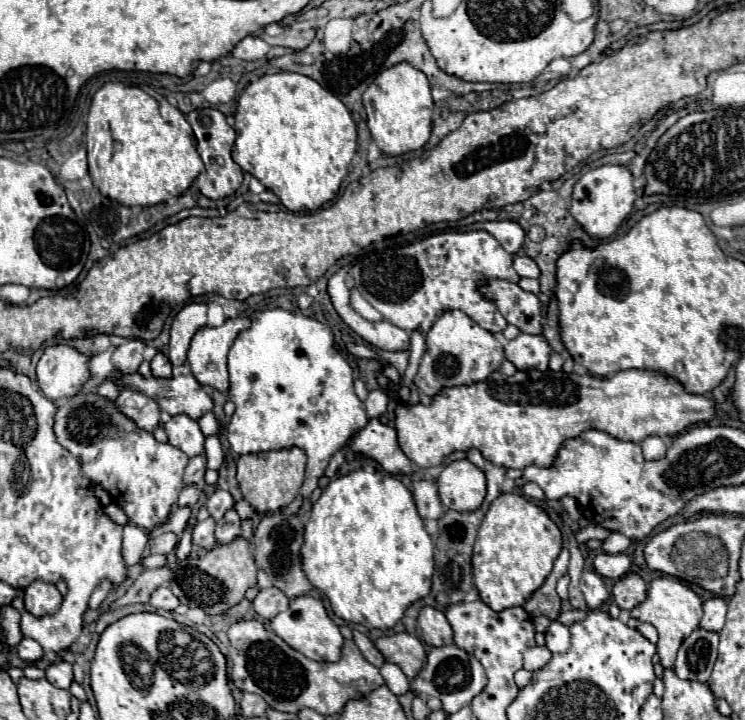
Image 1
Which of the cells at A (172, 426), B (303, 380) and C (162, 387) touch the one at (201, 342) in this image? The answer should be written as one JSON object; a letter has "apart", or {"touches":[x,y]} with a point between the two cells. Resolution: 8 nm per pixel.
{"A":"apart","B":{"touches":[227,358]},"C":{"touches":[198,381]}}

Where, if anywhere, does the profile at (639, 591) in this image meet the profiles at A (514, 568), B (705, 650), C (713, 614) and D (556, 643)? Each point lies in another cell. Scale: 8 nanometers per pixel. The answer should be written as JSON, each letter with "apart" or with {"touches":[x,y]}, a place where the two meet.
{"A":"apart","B":"apart","C":"apart","D":"apart"}

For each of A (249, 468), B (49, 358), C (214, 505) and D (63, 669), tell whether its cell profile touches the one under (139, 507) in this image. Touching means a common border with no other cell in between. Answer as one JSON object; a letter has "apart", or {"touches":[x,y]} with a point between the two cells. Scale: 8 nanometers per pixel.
{"A":"apart","B":{"touches":[70,396]},"C":"apart","D":"apart"}

